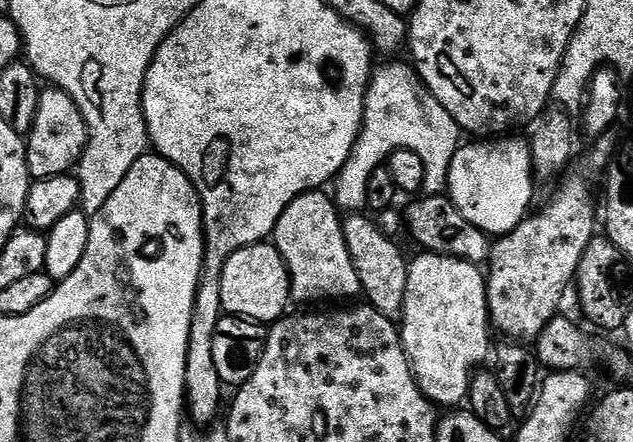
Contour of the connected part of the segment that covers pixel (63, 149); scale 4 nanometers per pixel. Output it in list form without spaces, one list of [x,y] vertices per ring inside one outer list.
[[[46,87],[35,110],[33,128],[27,133],[25,153],[30,177],[33,180],[42,180],[72,173],[80,164],[88,141],[89,131],[83,122],[83,114],[71,94],[64,88]]]

